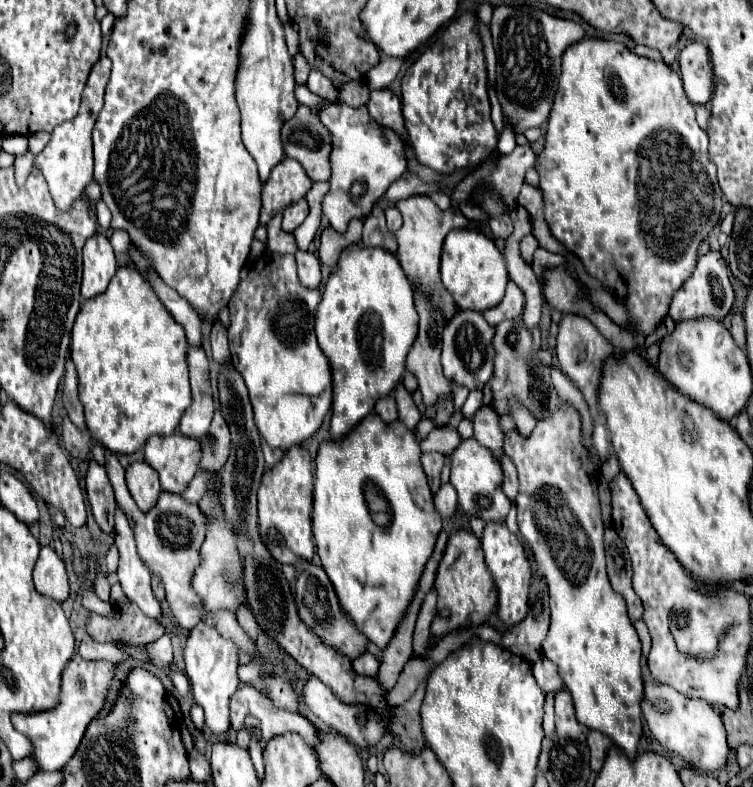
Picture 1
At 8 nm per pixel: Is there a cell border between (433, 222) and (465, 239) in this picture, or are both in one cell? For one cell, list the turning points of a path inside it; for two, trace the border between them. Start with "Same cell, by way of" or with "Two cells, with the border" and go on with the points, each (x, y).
Two cells, with the border (459, 311), (456, 301), (452, 296), (452, 293), (444, 286), (444, 283), (441, 279), (441, 255), (446, 236), (452, 230), (468, 228)

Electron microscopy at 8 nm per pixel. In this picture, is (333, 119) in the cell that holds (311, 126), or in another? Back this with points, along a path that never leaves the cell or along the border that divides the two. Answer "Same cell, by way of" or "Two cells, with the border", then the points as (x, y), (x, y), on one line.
Two cells, with the border (320, 115), (321, 121), (330, 131), (333, 140), (333, 150), (330, 156), (331, 178), (329, 181)

